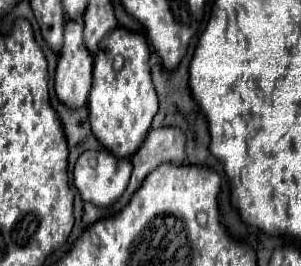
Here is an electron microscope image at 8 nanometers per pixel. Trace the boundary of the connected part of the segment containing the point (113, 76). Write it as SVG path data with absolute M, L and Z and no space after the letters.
M122 26L112 30L94 58L94 82L88 98L90 124L96 138L116 158L130 158L144 142L158 112L158 96L150 74L150 48L142 34Z

